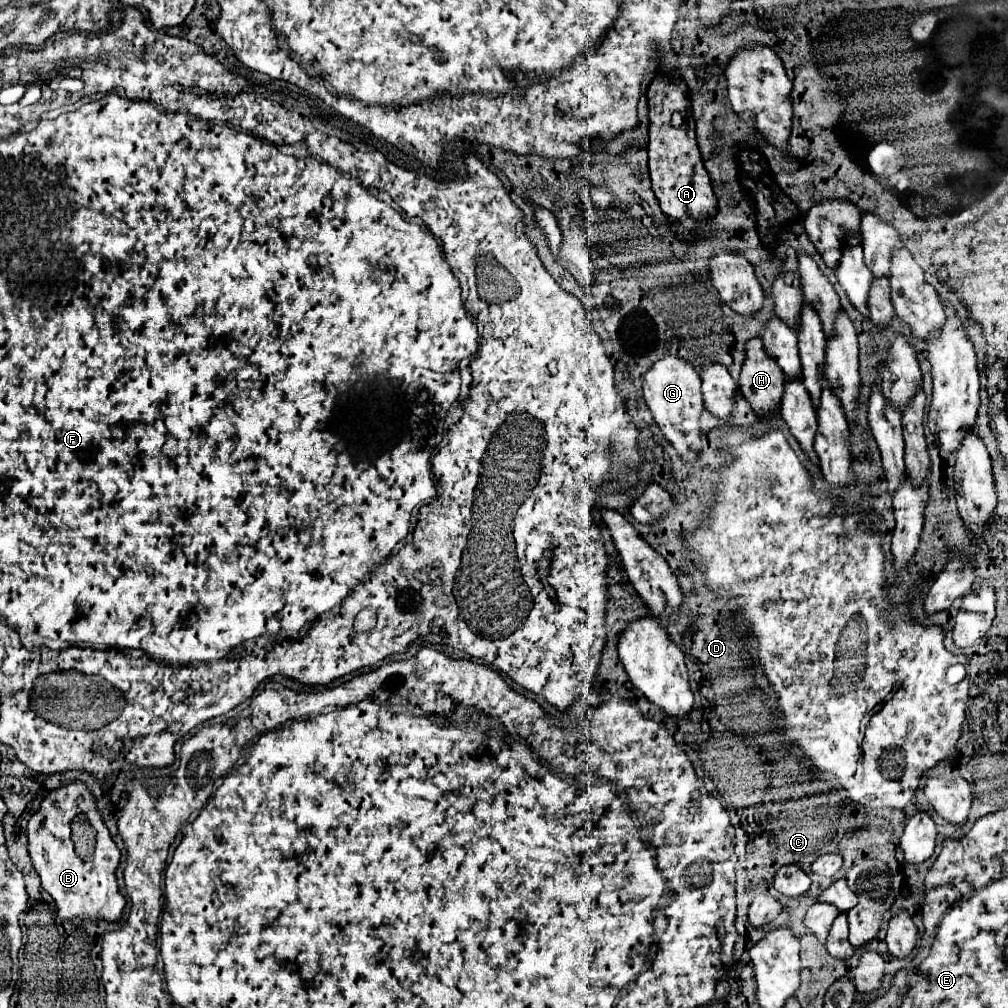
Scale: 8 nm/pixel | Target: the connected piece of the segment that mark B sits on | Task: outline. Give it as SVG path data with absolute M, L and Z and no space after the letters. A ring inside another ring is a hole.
M75 780L65 786L51 790L43 800L39 810L27 822L27 840L29 840L29 856L41 878L43 890L47 890L57 906L57 916L61 920L71 918L105 918L119 920L125 908L125 898L119 894L115 870L119 866L121 850L111 838L101 810L97 808L97 798L85 786L85 782ZM85 812L89 816L91 826L97 830L97 844L91 860L81 860L75 854L71 842L69 822L75 814Z

